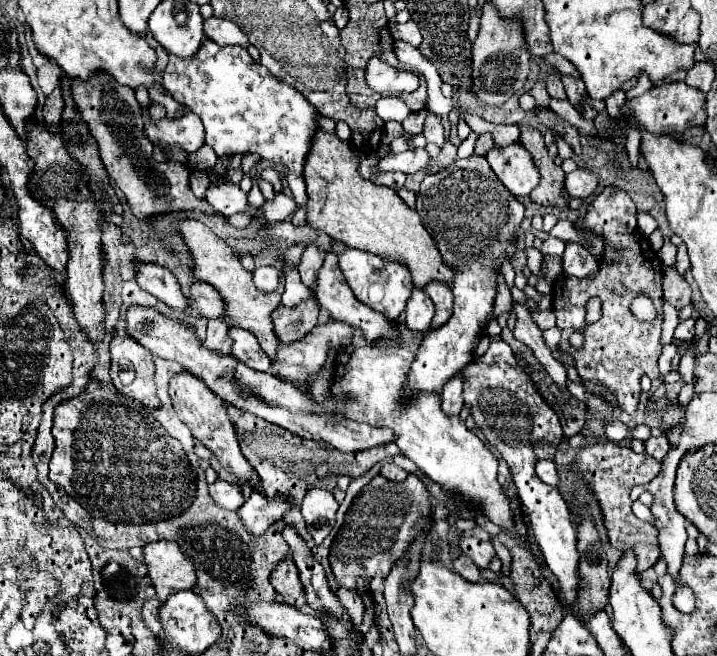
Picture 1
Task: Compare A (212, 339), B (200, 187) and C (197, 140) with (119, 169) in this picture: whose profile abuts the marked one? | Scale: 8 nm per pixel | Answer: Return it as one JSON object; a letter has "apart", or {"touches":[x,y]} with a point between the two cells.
{"A":"apart","B":{"touches":[191,188]},"C":{"touches":[144,128]}}

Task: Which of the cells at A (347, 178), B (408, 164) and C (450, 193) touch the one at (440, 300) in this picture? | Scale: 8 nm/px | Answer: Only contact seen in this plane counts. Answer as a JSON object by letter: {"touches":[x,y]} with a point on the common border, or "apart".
{"A":{"touches":[437,281]},"B":"apart","C":{"touches":[451,313]}}

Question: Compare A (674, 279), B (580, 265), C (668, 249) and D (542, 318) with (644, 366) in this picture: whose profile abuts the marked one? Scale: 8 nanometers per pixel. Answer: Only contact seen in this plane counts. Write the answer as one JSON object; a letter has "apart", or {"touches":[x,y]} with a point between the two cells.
{"A":{"touches":[662,285]},"B":{"touches":[583,276]},"C":{"touches":[660,260]},"D":{"touches":[554,315]}}

